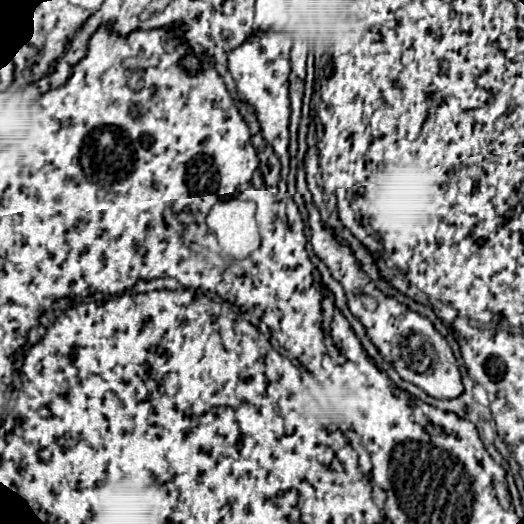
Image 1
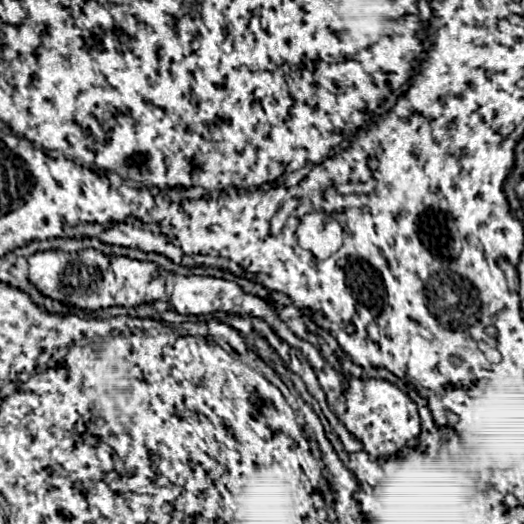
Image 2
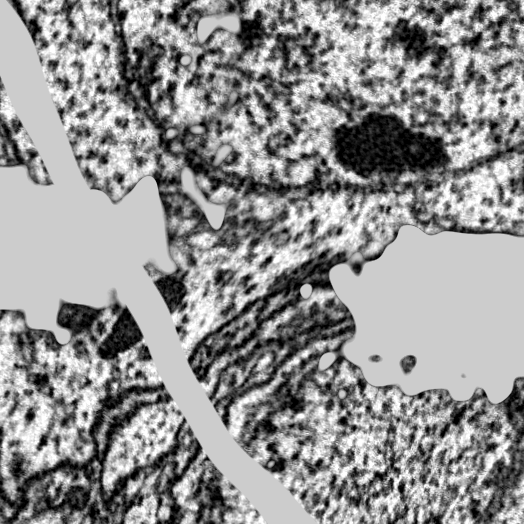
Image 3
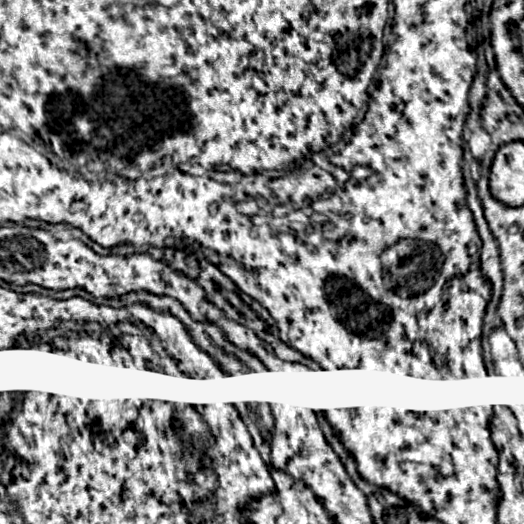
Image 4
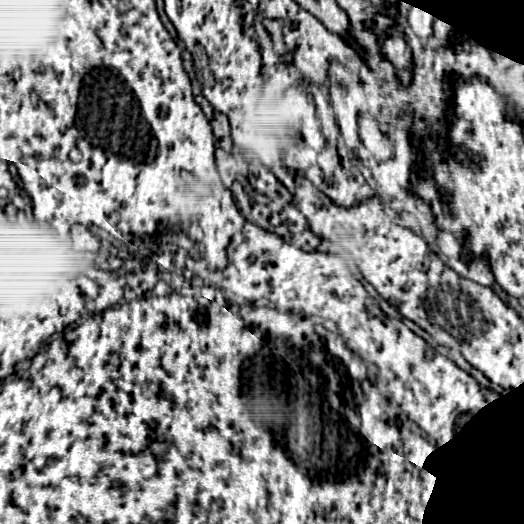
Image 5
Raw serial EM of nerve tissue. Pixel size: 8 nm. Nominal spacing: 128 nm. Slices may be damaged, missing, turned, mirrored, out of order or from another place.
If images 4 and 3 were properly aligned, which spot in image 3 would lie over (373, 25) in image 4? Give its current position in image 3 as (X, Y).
(125, 28)

